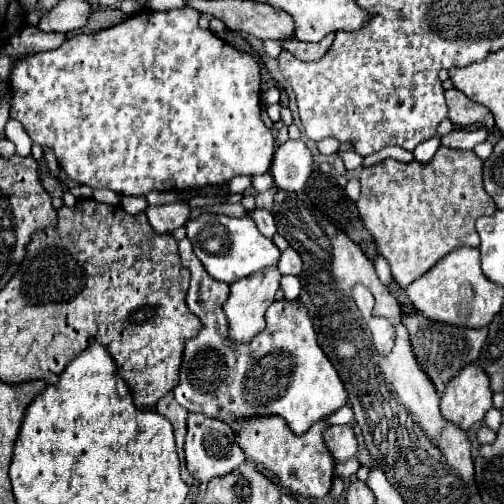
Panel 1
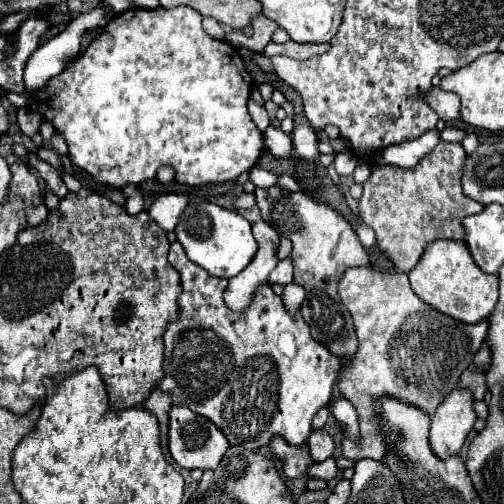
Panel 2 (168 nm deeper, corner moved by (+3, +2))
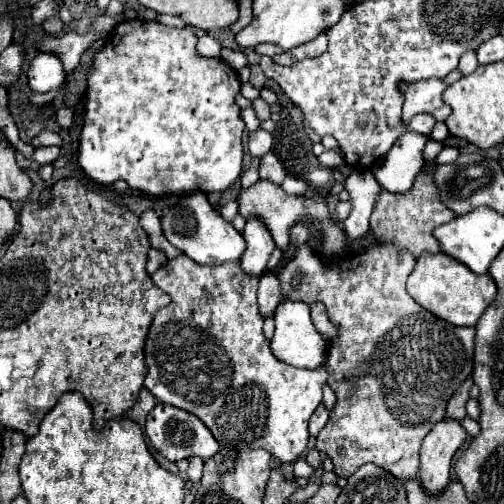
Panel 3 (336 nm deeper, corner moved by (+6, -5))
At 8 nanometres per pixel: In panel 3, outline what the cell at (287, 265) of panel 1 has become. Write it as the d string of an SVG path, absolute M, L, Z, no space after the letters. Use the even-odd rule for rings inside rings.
M266 273L260 277L260 287L258 287L258 303L260 303L260 311L262 315L270 315L274 313L276 305L280 303L280 299L284 297L282 293L282 283L274 273Z

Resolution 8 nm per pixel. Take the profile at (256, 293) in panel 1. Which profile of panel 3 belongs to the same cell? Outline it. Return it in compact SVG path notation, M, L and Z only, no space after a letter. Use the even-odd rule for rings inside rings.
M256 219L246 221L242 235L248 243L248 249L244 253L244 259L240 259L240 267L248 277L260 277L266 271L268 259L276 245L272 243L268 229L262 223L256 223Z

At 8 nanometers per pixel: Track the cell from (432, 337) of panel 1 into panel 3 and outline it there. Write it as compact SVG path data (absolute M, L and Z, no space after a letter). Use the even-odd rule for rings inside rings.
M298 223L298 225L290 231L290 237L292 237L292 243L298 245L298 249L294 251L294 257L292 257L292 259L280 269L280 273L278 273L278 279L284 283L284 299L300 299L300 301L304 301L304 303L308 303L308 305L314 303L314 301L322 301L322 303L328 307L328 317L330 317L330 321L332 321L332 323L338 327L338 331L340 331L338 339L330 345L328 359L326 359L326 363L328 363L328 373L330 373L328 385L330 385L330 389L336 393L336 407L332 409L328 423L324 425L324 429L322 429L322 431L318 433L318 437L316 437L316 449L322 451L322 453L326 453L326 455L332 459L332 463L334 463L334 473L336 473L338 477L350 477L350 475L352 475L358 467L362 467L364 463L374 463L374 465L378 465L378 467L390 471L390 473L392 473L394 477L398 477L398 479L412 479L412 477L416 477L418 467L420 467L418 453L420 453L422 439L428 435L428 431L432 429L434 423L438 423L440 419L444 419L448 399L454 395L456 387L460 387L460 383L462 383L468 375L472 375L476 329L474 329L474 327L456 327L456 325L450 325L450 323L446 323L446 321L434 317L430 311L422 309L422 307L408 295L408 291L406 291L406 279L408 279L408 275L412 273L416 259L412 259L412 255L404 255L404 253L396 251L396 247L388 247L388 245L382 243L382 245L376 245L376 247L368 249L364 255L346 257L346 259L340 259L338 263L330 265L330 263L322 263L322 261L318 259L318 255L314 255L314 253L308 249L306 241L312 237L312 229L310 229L308 225ZM298 271L302 273L302 283L300 283L300 287L294 291L294 289L290 287L290 281L292 281L292 275L298 273Z

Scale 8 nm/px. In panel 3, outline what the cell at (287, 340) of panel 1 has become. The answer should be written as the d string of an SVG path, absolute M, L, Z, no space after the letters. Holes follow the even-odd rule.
M178 255L174 259L168 259L166 265L162 265L154 275L152 281L156 283L156 287L160 287L162 291L166 291L172 301L168 307L164 307L162 311L156 313L150 333L148 333L148 345L146 345L146 365L148 365L148 373L144 379L144 387L160 401L160 403L168 403L174 407L180 407L192 415L196 415L200 421L204 421L204 425L212 431L212 435L216 437L216 441L222 447L228 449L236 449L236 451L252 451L252 449L264 449L268 451L272 457L280 459L282 463L292 463L296 461L308 445L308 419L312 417L312 413L316 411L316 407L322 403L322 387L324 383L328 383L328 367L326 363L318 365L316 369L298 369L292 367L280 359L274 357L272 349L270 349L270 341L264 337L262 333L262 325L264 325L264 317L258 309L258 301L256 301L256 287L258 287L258 279L248 279L244 275L244 271L240 271L238 263L226 263L224 267L200 267L198 263L192 263L192 259L188 259L186 255Z

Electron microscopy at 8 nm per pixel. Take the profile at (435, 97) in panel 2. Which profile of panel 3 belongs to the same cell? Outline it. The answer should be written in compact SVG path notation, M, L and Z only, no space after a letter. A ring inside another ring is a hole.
M426 79L416 83L400 83L400 91L404 95L404 119L410 119L418 113L430 113L436 121L446 121L450 115L450 105L444 103L442 91L446 83L440 79Z

